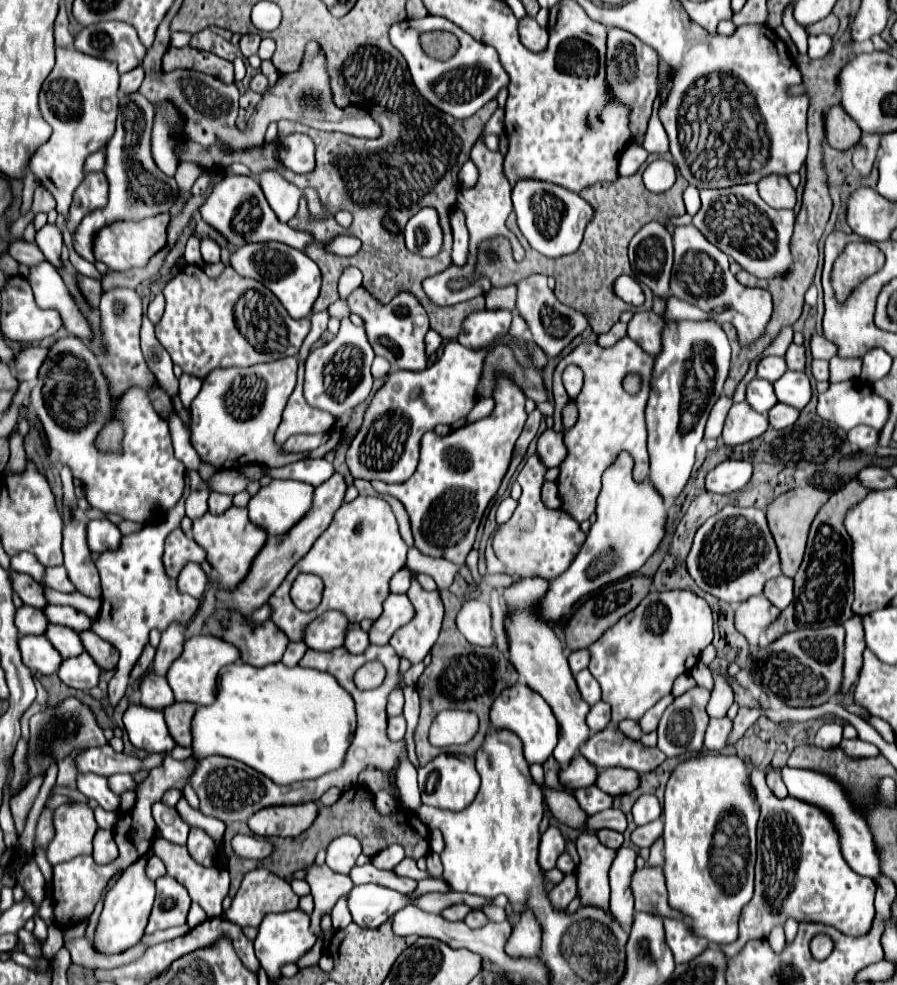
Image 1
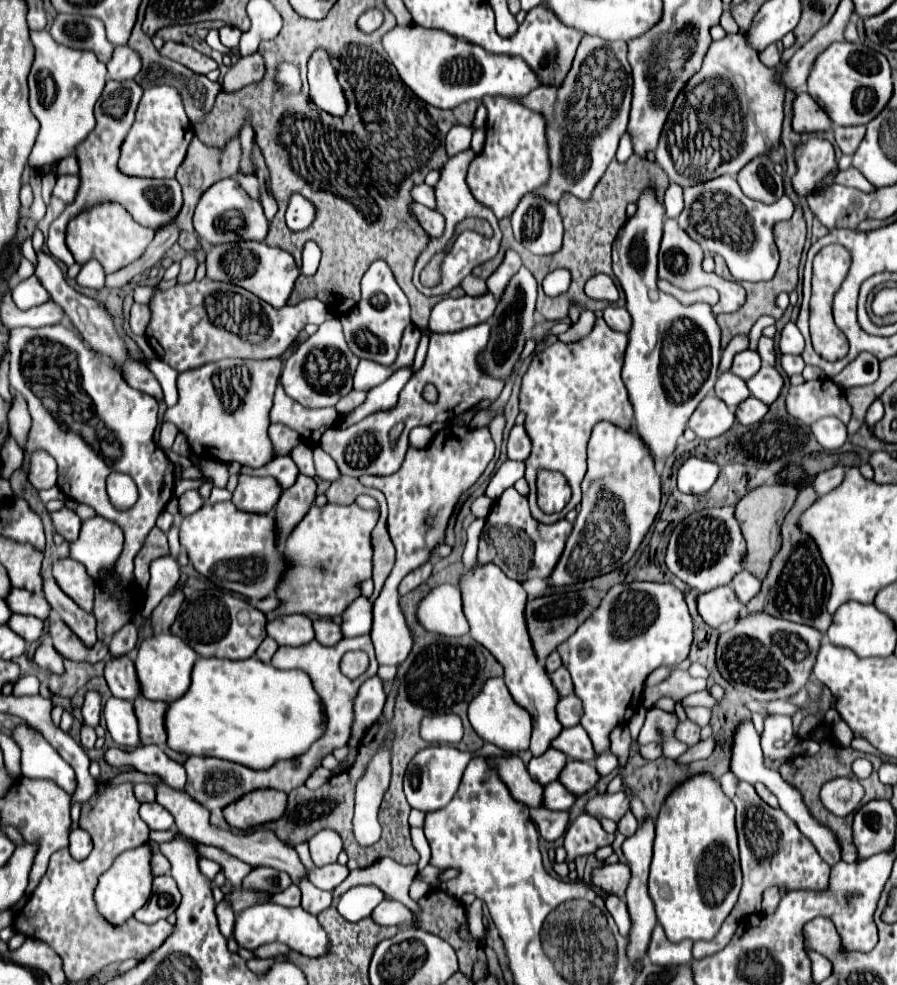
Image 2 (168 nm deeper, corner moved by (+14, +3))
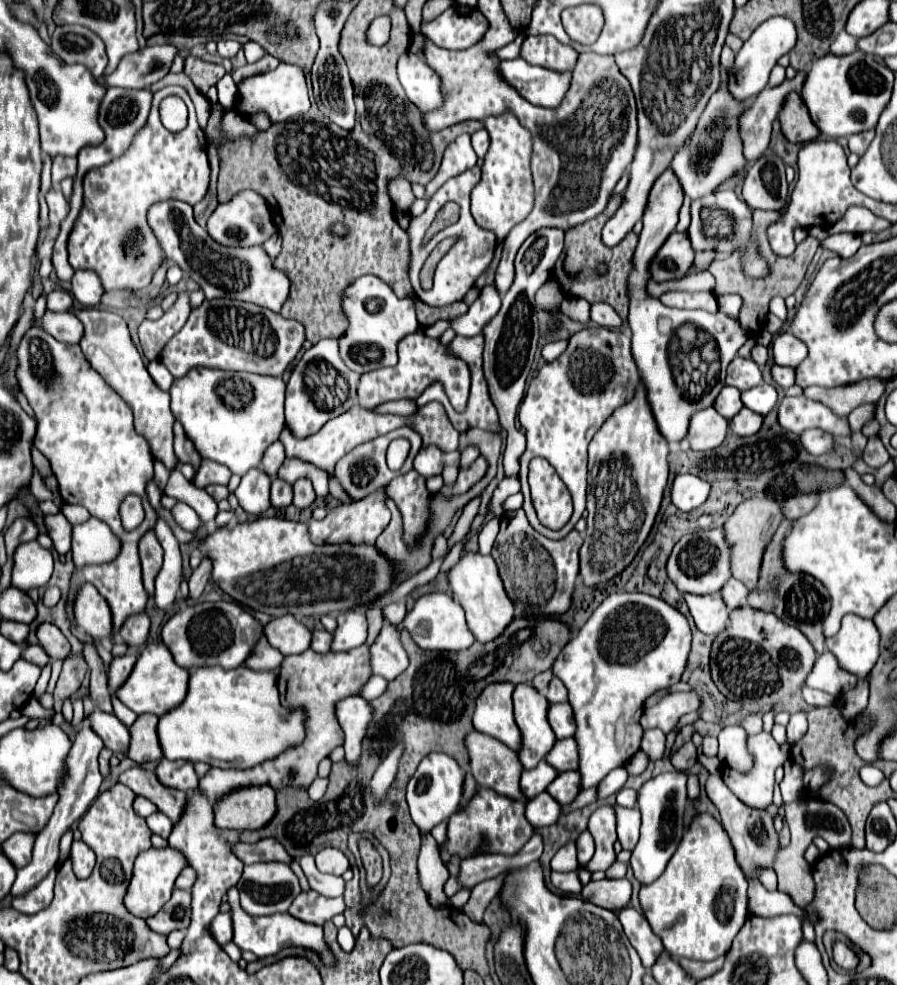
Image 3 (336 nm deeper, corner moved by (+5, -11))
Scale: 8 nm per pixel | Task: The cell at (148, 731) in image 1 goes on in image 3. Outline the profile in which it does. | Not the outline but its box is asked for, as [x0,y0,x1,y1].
[89,710,131,754]

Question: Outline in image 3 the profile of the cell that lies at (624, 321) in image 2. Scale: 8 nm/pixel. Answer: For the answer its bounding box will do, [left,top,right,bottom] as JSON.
[591,302,623,328]

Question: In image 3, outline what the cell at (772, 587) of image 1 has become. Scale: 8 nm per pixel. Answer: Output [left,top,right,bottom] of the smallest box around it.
[721,578,749,610]

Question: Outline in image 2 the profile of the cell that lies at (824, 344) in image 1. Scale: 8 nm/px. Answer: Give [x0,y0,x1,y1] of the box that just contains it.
[778,322,804,354]

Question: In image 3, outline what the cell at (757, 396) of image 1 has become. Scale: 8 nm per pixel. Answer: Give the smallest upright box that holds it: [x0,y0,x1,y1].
[713,386,743,420]

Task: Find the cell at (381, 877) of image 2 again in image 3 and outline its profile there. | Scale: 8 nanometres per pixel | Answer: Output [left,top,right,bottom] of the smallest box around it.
[289,890,345,924]

